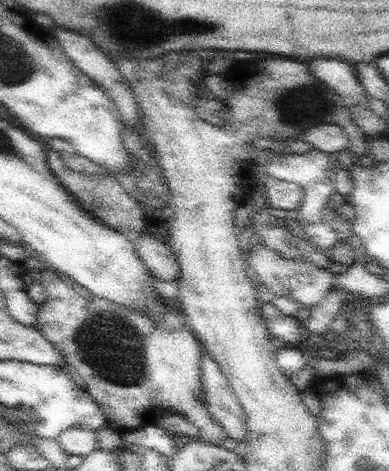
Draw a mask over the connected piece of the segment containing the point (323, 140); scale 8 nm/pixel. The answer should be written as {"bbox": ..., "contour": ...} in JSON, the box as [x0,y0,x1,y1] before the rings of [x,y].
{"bbox":[299,123,351,156],"contour":[[[328,123],[306,129],[299,139],[307,141],[312,147],[324,153],[331,153],[333,156],[336,156],[341,149],[351,147],[348,132],[338,125]]]}

